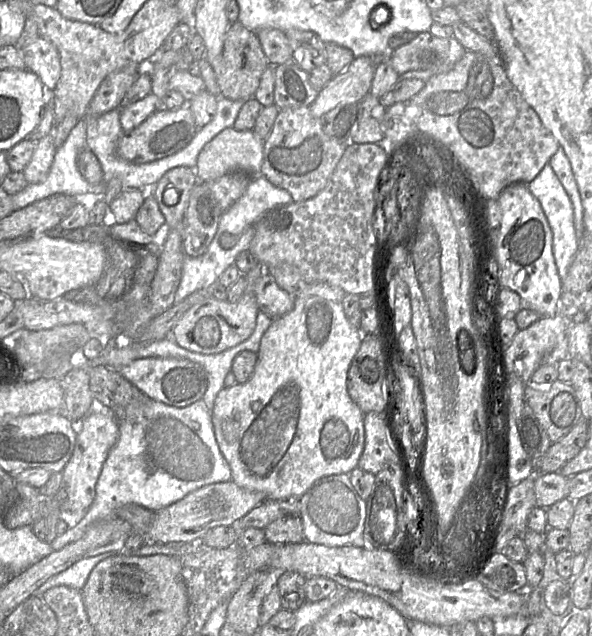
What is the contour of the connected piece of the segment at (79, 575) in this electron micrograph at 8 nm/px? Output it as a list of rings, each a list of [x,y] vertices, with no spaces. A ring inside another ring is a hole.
[[[120,537],[108,544],[92,549],[86,554],[85,557],[75,562],[66,570],[47,579],[42,585],[38,587],[33,595],[42,598],[44,593],[50,588],[62,585],[81,591],[91,571],[95,568],[95,566],[97,566],[97,564],[99,564],[104,559],[114,555],[128,555],[124,550],[127,539],[128,537]],[[118,549],[123,549],[123,551],[120,553],[109,552],[106,554],[101,554]]]

